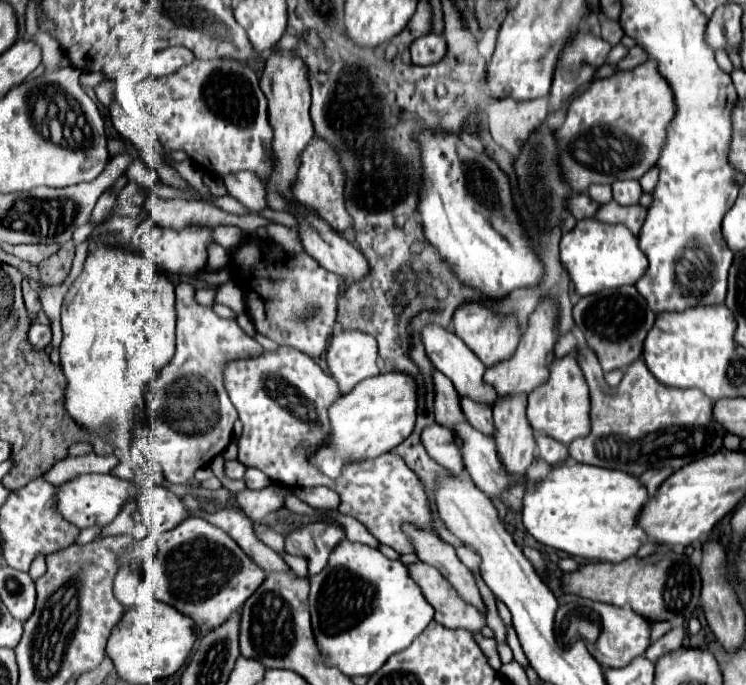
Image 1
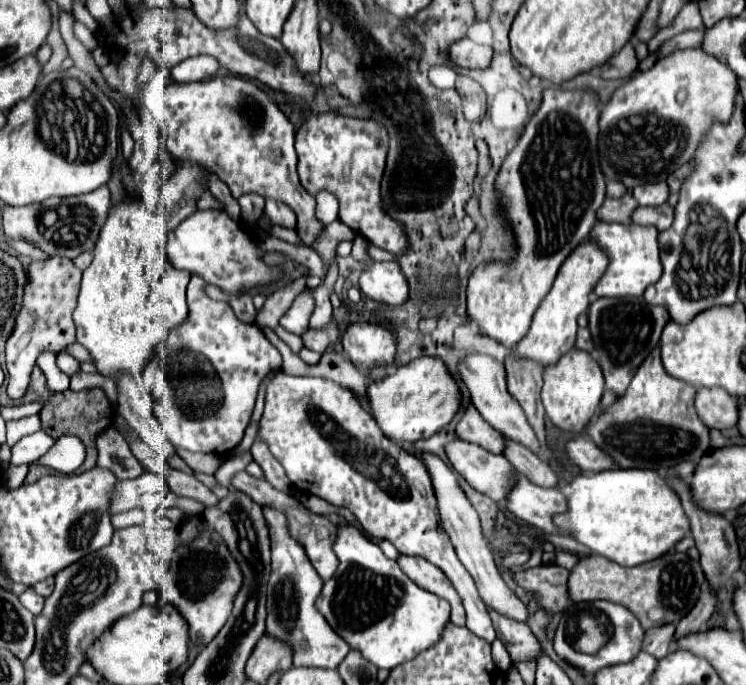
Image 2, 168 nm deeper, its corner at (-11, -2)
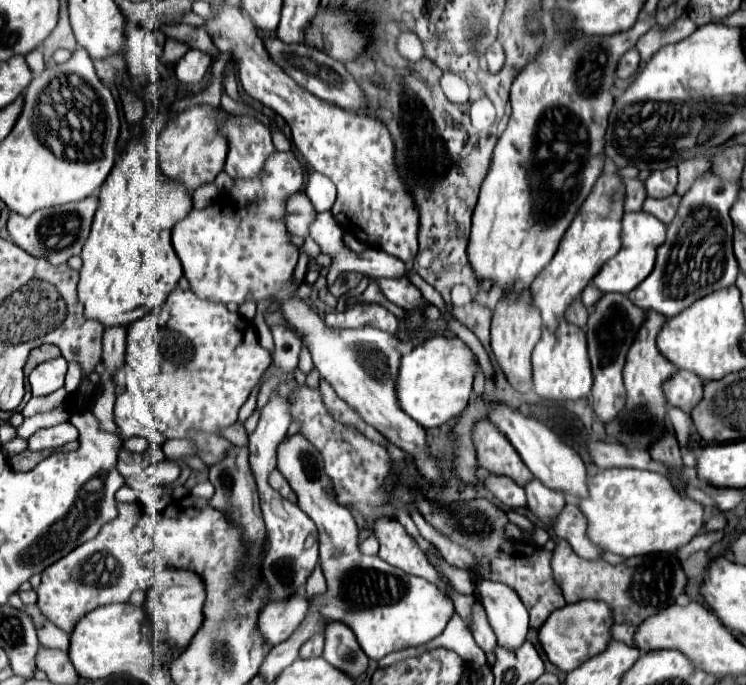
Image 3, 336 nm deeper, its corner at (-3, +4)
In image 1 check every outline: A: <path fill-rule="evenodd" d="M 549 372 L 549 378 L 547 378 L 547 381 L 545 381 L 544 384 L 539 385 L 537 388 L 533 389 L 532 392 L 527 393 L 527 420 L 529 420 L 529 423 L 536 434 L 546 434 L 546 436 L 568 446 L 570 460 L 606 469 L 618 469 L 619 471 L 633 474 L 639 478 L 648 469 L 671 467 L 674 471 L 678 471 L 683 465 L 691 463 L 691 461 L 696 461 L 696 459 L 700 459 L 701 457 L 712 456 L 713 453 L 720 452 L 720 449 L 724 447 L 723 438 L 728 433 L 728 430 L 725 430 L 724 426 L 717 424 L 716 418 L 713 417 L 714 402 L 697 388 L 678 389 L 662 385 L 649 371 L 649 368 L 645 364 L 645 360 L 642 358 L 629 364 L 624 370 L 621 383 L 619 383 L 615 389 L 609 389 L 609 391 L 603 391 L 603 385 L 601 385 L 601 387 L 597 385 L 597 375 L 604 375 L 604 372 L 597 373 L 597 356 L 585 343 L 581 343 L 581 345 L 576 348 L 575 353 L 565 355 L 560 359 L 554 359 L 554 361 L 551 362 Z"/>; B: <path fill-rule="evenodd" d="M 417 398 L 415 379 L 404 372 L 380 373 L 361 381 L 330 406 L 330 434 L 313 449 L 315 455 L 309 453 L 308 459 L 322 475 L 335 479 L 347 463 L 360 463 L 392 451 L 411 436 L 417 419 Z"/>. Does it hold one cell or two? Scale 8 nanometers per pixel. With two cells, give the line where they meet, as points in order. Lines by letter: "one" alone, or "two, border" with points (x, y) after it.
A: two, border (575, 353), (589, 390), (589, 432), (574, 439), (568, 446)
B: one

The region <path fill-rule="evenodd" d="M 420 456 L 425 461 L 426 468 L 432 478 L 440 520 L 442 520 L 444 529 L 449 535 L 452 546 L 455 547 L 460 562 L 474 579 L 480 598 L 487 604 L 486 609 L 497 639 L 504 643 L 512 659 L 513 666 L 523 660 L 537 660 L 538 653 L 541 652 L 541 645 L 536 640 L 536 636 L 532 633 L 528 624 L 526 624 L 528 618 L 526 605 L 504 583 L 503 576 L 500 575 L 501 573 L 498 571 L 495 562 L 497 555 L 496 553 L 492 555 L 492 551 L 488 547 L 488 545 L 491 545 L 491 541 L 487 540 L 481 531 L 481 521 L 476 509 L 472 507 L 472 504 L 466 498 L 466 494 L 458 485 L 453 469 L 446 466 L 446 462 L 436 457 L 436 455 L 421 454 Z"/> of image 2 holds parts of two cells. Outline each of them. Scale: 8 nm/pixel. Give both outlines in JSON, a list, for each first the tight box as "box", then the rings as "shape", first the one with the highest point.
[{"box":[420,454,528,623],"shape":[[[421,454],[420,456],[425,461],[426,468],[432,478],[432,485],[435,488],[436,500],[438,501],[440,520],[442,520],[444,529],[449,535],[452,546],[455,547],[460,562],[474,579],[480,598],[484,600],[487,606],[493,607],[493,609],[509,619],[525,623],[528,618],[526,605],[504,583],[503,576],[500,575],[501,573],[498,571],[495,562],[497,555],[496,553],[492,555],[492,551],[488,547],[488,545],[491,545],[491,541],[487,540],[481,531],[481,521],[478,513],[466,498],[462,488],[459,487],[453,469],[450,466],[446,466],[446,462],[436,457],[436,455]]]},{"box":[486,606,541,666],"shape":[[[486,606],[486,609],[497,639],[504,643],[508,654],[510,654],[512,665],[515,666],[517,662],[523,660],[537,660],[538,653],[541,652],[541,645],[528,624],[509,619],[493,607]]]}]

